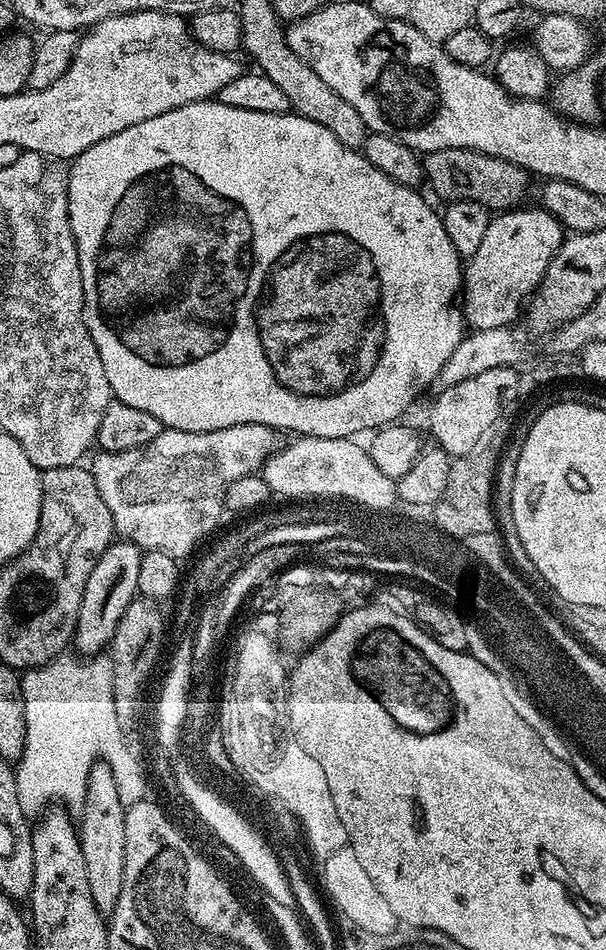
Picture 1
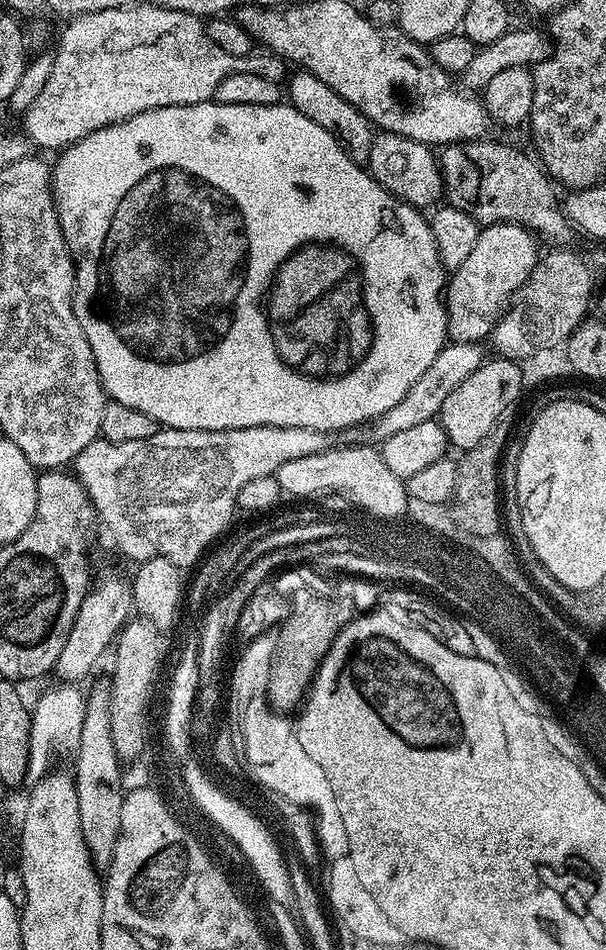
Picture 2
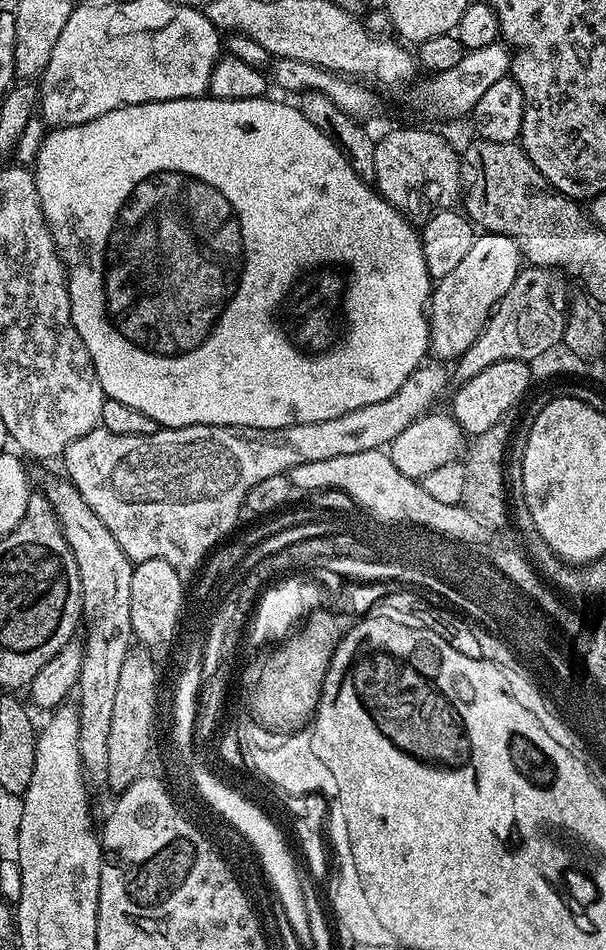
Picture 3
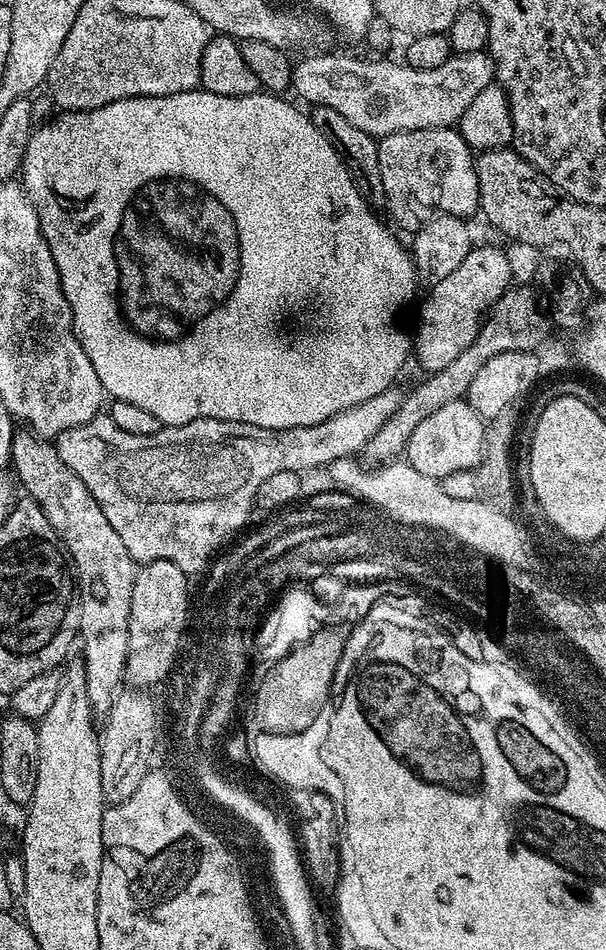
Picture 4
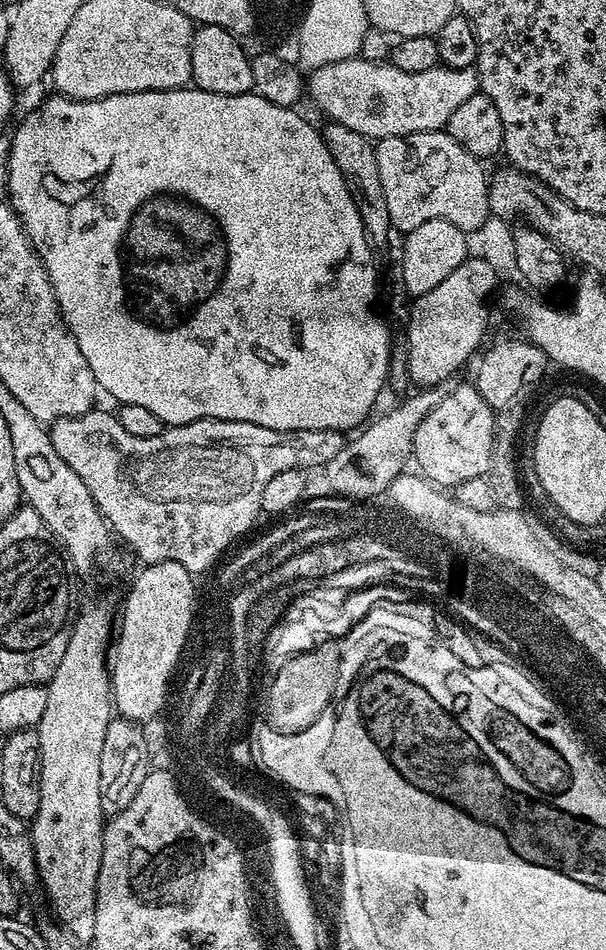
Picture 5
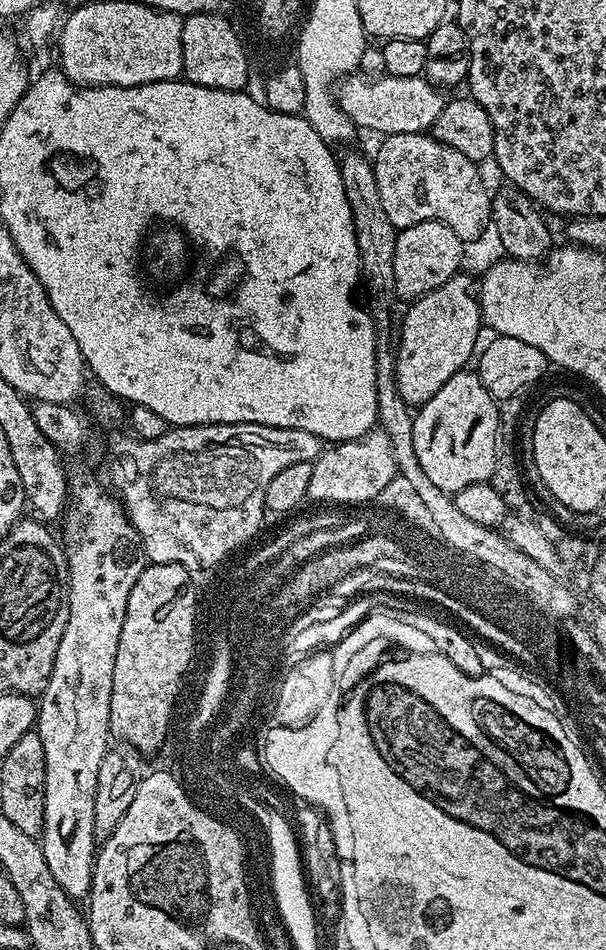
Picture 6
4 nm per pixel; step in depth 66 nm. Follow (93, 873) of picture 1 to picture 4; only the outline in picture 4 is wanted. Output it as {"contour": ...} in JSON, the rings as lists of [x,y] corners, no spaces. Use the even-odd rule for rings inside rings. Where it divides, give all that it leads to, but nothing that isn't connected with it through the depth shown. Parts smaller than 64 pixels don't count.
{"contour":[[[16,430],[12,434],[11,471],[16,471],[23,491],[32,497],[38,506],[42,506],[42,514],[50,521],[54,534],[64,544],[68,551],[69,561],[74,569],[74,579],[78,585],[78,607],[80,609],[79,643],[84,643],[84,657],[82,663],[86,674],[86,694],[90,694],[90,706],[97,717],[107,716],[112,703],[117,698],[117,692],[124,683],[124,667],[128,657],[128,643],[130,642],[130,598],[134,594],[134,582],[138,565],[130,558],[130,550],[122,543],[122,538],[114,531],[114,526],[106,522],[106,514],[102,514],[102,506],[94,502],[94,494],[86,490],[82,478],[62,462],[55,443],[32,435],[27,430]]]}

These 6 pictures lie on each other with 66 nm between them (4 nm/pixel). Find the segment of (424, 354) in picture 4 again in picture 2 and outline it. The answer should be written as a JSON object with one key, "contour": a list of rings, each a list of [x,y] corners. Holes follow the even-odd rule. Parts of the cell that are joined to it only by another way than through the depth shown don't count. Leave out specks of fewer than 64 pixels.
{"contour":[[[489,224],[481,227],[474,250],[466,262],[447,277],[443,295],[448,311],[448,334],[458,344],[480,344],[492,335],[494,326],[512,305],[516,292],[530,278],[538,259],[538,240],[520,224]]]}

